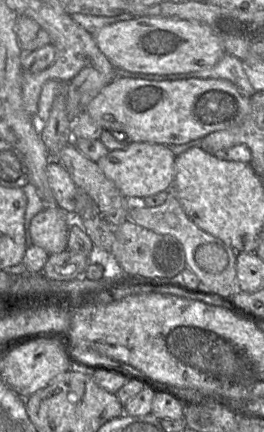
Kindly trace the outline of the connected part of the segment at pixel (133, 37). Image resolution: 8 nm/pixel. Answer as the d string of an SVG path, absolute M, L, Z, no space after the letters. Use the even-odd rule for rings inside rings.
M136 16L104 26L93 37L116 69L132 73L175 75L196 72L214 66L225 54L220 39L208 26L181 19Z

